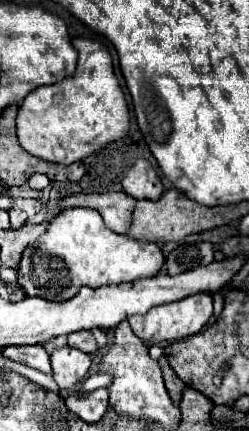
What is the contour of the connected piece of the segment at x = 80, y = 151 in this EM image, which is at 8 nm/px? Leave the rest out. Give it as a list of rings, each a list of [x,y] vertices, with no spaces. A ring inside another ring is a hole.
[[[76,38],[72,44],[80,54],[76,72],[62,82],[32,90],[20,104],[16,118],[20,146],[36,158],[60,164],[78,162],[106,144],[124,138],[130,126],[126,98],[114,76],[106,46],[88,38]]]

